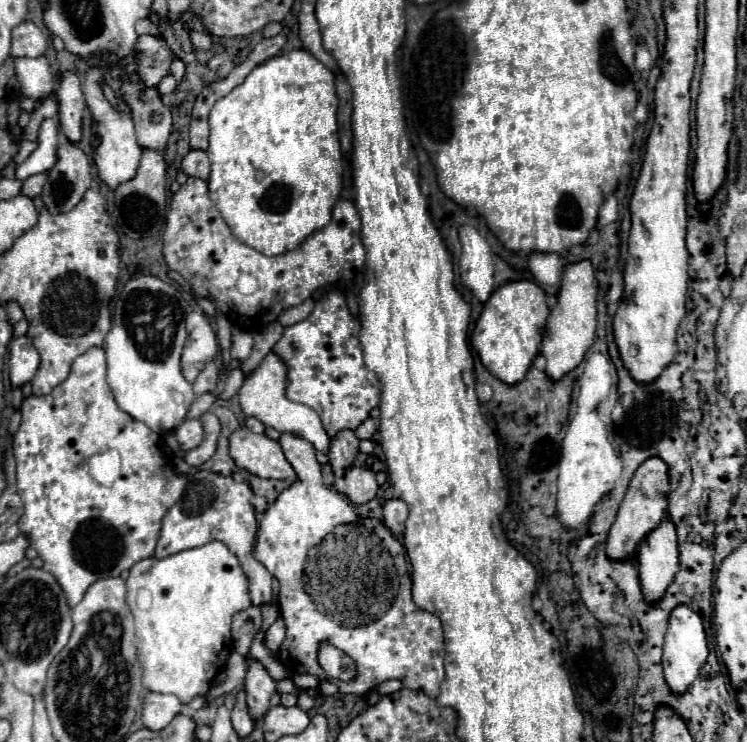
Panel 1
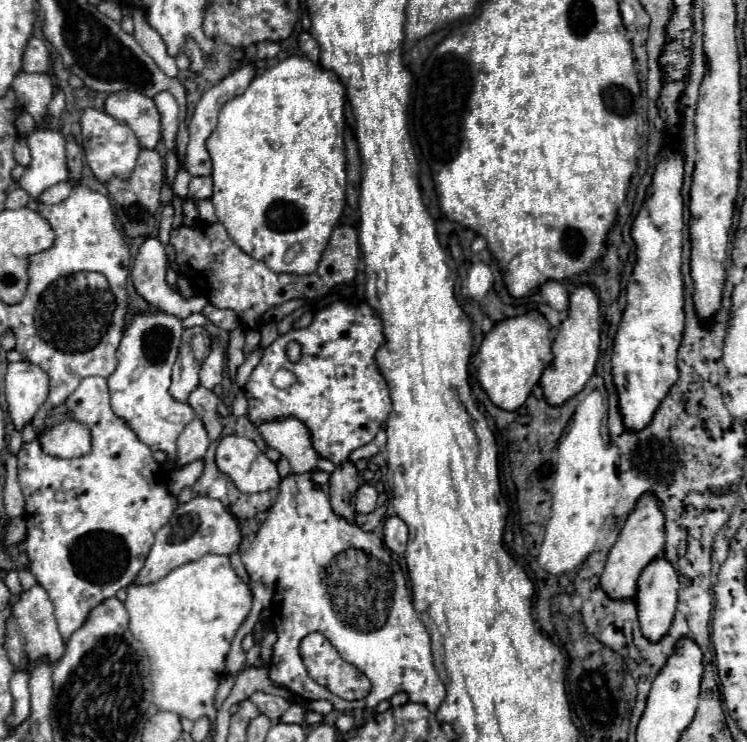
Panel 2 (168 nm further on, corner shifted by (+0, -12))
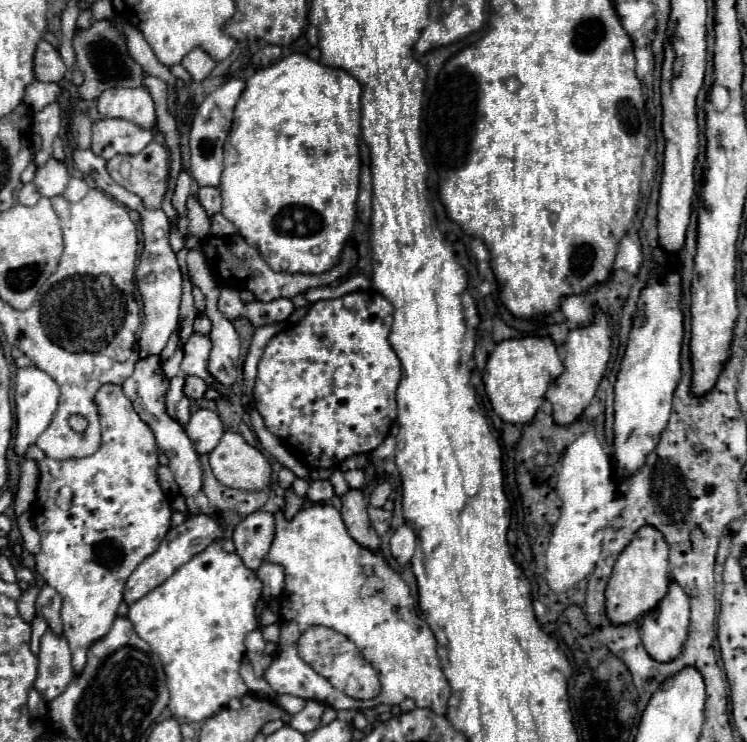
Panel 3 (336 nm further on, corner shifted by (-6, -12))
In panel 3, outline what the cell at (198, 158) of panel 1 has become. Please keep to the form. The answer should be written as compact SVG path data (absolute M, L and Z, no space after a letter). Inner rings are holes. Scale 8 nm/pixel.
M201 186L197 192L197 198L201 202L201 206L205 208L205 212L209 216L217 214L221 210L221 192L215 186Z

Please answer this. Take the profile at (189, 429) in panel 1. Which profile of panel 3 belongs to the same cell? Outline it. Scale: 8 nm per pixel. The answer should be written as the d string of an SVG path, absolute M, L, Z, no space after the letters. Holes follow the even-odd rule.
M197 410L191 414L191 420L185 428L197 454L209 454L223 436L223 424L217 412L211 410Z

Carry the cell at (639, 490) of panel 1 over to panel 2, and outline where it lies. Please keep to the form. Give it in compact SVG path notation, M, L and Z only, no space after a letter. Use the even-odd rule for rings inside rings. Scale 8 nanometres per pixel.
M645 494L637 508L633 510L633 514L627 518L623 530L619 532L619 538L615 542L615 546L609 550L609 558L601 576L601 588L605 590L605 594L611 600L627 600L627 598L635 598L637 594L637 580L643 572L643 568L663 556L663 546L665 546L665 528L663 528L663 514L659 508L659 500L651 494Z

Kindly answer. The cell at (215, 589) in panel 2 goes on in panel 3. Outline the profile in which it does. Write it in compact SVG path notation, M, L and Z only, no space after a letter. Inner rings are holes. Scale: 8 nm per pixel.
M213 542L177 568L161 586L129 606L127 616L135 632L161 658L173 716L203 722L225 708L231 698L243 698L249 692L239 668L245 636L257 628L255 602L261 588L261 580L245 568L237 554L229 554L219 542Z

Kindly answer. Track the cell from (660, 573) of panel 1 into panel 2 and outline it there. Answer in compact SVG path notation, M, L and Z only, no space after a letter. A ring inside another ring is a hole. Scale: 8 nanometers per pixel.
M657 558L653 560L641 574L639 578L639 588L637 588L637 612L639 612L639 624L641 624L641 632L647 640L651 642L659 642L675 616L677 610L677 592L679 592L679 578L673 570L673 566L665 560L665 558Z

